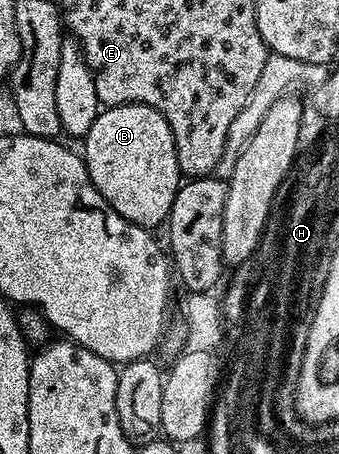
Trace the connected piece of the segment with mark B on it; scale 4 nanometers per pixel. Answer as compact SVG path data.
M132 102L128 106L112 106L103 109L92 124L92 128L84 139L84 161L90 173L90 183L108 200L124 220L137 226L143 226L148 231L153 231L167 221L170 209L176 200L176 192L184 181L182 169L178 167L176 144L172 136L172 128L168 128L168 120L156 108L142 106L139 102Z

